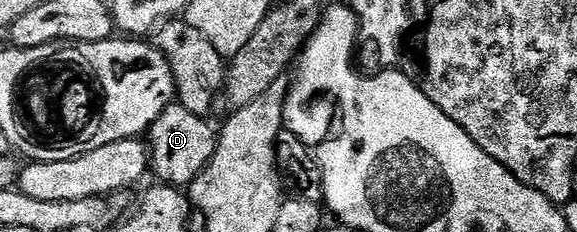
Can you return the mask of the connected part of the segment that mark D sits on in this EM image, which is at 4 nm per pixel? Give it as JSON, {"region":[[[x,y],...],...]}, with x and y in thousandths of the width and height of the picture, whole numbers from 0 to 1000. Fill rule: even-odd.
{"region":[[[296,448],[277,483],[277,500],[256,565],[256,659],[260,672],[258,728],[269,750],[276,789],[310,810],[328,806],[329,789],[354,741],[354,724],[367,690],[378,634],[378,578],[357,530],[359,513],[348,491],[326,483],[312,448]]]}

